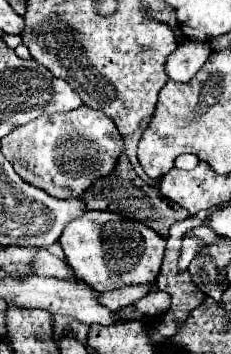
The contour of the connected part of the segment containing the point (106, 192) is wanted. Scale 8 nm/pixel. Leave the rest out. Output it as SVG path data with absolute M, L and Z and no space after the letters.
M125 152L121 154L117 166L111 170L111 174L107 174L105 178L99 178L81 198L85 202L85 208L89 210L107 210L107 212L117 212L117 214L123 214L127 218L133 218L133 220L139 220L143 222L145 226L153 228L161 238L167 238L167 232L169 232L169 226L173 222L177 222L179 218L185 220L189 216L189 212L185 208L181 208L181 214L179 214L179 206L175 202L169 202L161 192L159 188L155 186L149 186L147 182L143 182L133 166L129 164Z

